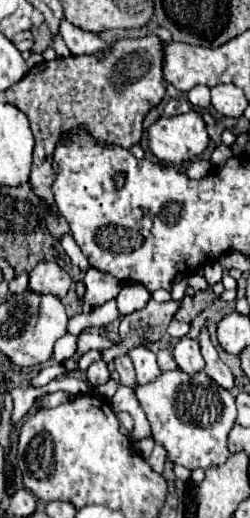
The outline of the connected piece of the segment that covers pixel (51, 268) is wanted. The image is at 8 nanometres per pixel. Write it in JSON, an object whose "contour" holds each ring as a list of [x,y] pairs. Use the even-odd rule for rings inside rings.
{"contour":[[[41,261],[29,273],[29,289],[35,293],[53,293],[57,297],[65,297],[71,287],[71,277],[59,265],[51,261]]]}

